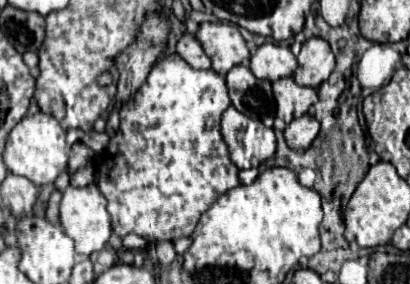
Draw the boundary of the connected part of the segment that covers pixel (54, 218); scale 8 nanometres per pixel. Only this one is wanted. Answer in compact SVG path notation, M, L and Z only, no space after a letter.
M55 190L47 203L46 218L53 224L59 223L59 204L62 198L61 192Z

